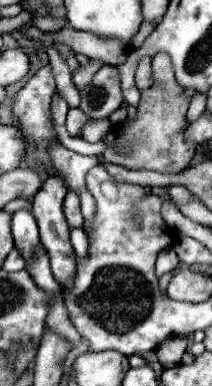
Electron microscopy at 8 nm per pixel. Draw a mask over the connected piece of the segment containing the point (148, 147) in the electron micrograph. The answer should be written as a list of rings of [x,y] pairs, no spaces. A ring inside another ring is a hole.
[[[156,54],[152,58],[152,64],[156,64],[156,84],[142,92],[136,120],[134,122],[126,120],[122,126],[114,130],[118,134],[108,134],[104,138],[104,142],[114,146],[106,150],[104,160],[134,170],[148,168],[148,162],[168,162],[168,174],[178,174],[190,166],[190,160],[194,156],[194,144],[188,144],[184,140],[186,110],[190,100],[182,96],[182,88],[174,78],[174,70],[168,54]],[[120,146],[124,146],[126,152],[118,152]]]

